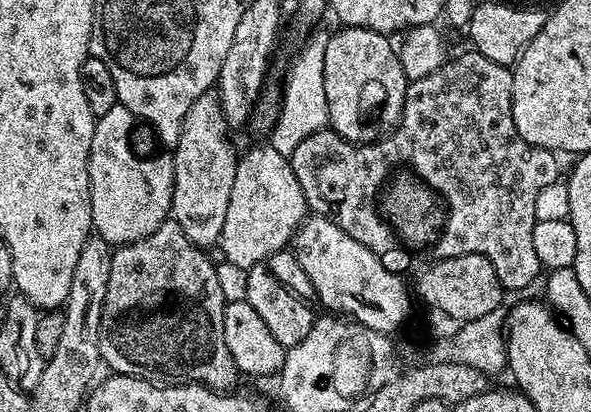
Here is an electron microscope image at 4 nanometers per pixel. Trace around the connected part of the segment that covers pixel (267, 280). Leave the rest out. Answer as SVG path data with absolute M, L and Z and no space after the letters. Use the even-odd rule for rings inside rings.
M290 249L272 253L272 257L264 257L264 261L248 268L245 300L252 305L252 309L256 309L256 313L260 313L260 318L264 320L264 325L268 325L276 341L280 341L280 345L287 349L300 345L300 341L312 333L314 322L320 317L320 304L318 295L312 289L312 281L308 281L308 273L300 269L300 261Z

